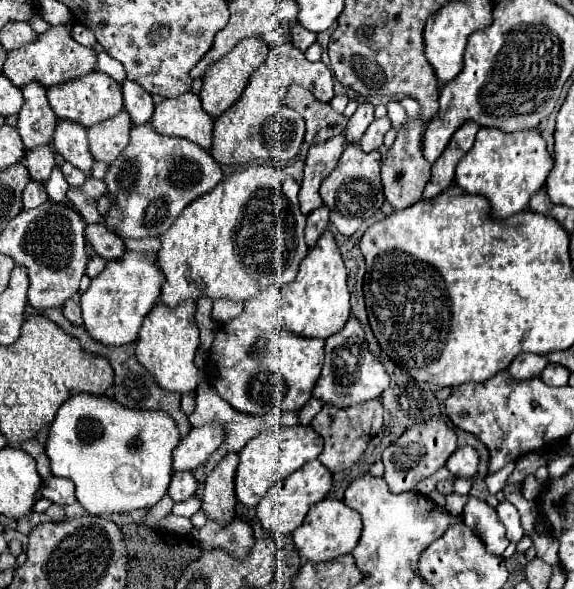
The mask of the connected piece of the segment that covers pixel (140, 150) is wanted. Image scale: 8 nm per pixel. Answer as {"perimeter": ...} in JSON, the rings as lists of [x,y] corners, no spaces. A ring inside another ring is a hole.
{"perimeter":[[[149,122],[133,126],[125,152],[109,164],[103,178],[107,190],[117,196],[117,206],[111,206],[107,226],[123,238],[157,238],[189,202],[213,190],[221,178],[221,166],[195,142],[159,134]]]}

